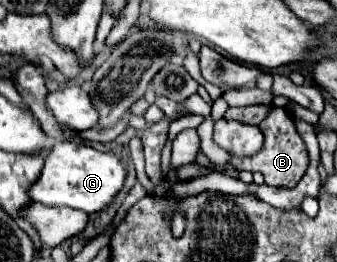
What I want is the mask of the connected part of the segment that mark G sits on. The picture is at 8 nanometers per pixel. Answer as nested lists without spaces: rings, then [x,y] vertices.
[[[62,140],[56,142],[46,154],[42,174],[34,184],[28,186],[28,196],[44,206],[68,206],[92,214],[110,204],[110,200],[122,188],[124,176],[126,170],[112,152],[100,152],[88,144]]]

